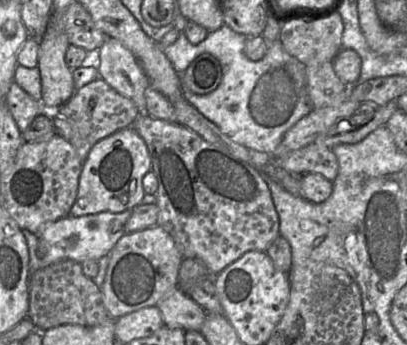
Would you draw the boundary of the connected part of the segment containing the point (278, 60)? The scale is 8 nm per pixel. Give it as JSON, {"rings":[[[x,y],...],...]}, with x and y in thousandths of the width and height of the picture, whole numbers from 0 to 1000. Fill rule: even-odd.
{"rings":[[[658,49],[644,107],[656,119],[661,136],[651,162],[636,177],[619,177],[602,159],[600,142],[609,107],[572,90],[555,70],[548,70],[536,87],[511,96],[506,110],[482,130],[469,128],[452,96],[442,96],[425,128],[400,142],[437,214],[447,214],[489,159],[499,154],[523,159],[538,177],[545,200],[545,232],[538,249],[506,275],[477,272],[462,255],[450,255],[452,284],[504,342],[531,359],[543,383],[572,412],[658,446],[676,438],[700,386],[717,365],[769,319],[754,270],[752,191],[700,145],[686,116],[688,93],[690,72]]]}

